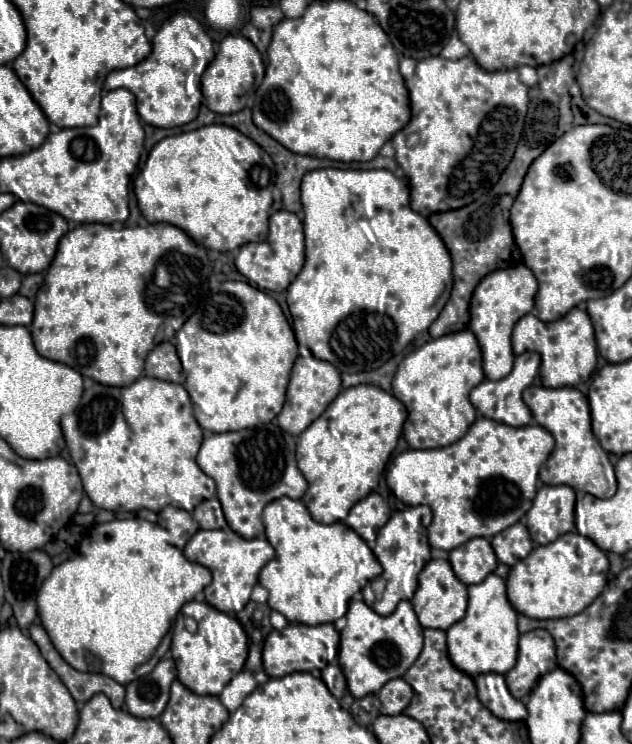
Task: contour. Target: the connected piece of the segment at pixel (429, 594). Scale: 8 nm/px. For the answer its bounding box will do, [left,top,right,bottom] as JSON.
[412,559,468,631]

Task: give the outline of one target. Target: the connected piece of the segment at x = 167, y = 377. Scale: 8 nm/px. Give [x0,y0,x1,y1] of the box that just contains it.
[144,341,186,384]

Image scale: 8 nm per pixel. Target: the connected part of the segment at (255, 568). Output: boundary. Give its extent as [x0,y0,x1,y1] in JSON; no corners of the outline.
[184,529,274,613]

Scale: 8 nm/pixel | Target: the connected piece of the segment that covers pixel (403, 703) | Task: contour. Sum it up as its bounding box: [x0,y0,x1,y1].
[378,677,414,715]

